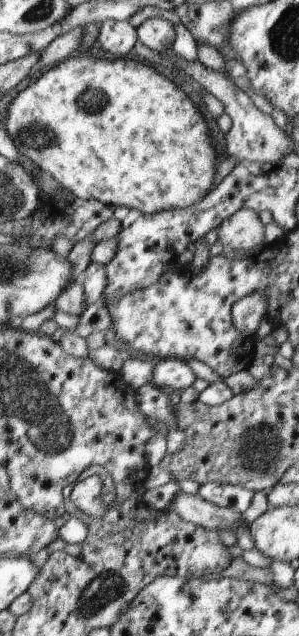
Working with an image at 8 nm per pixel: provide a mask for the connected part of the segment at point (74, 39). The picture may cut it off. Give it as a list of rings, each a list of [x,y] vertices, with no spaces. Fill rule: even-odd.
[[[83,28],[71,29],[59,37],[55,37],[47,47],[40,52],[39,61],[37,61],[37,68],[34,70],[40,73],[43,70],[48,70],[50,67],[57,65],[60,61],[73,55],[79,47],[83,35]]]

